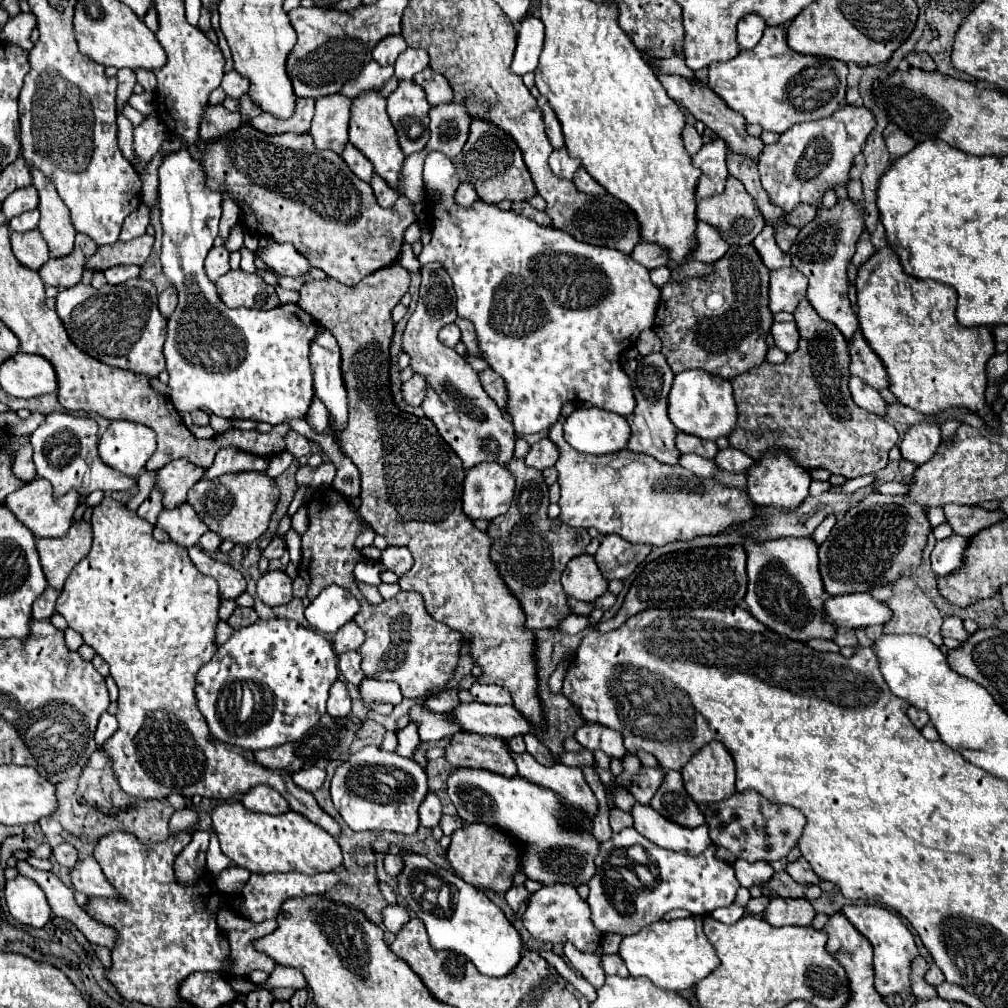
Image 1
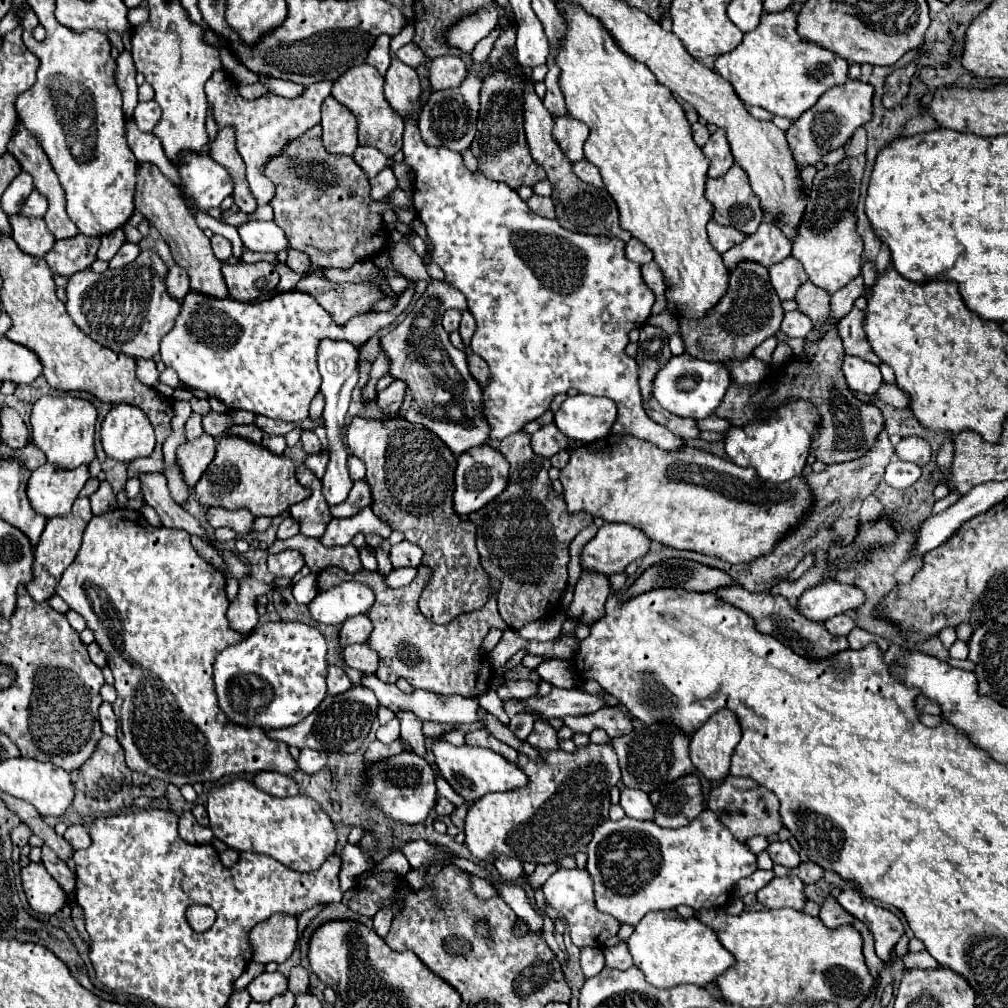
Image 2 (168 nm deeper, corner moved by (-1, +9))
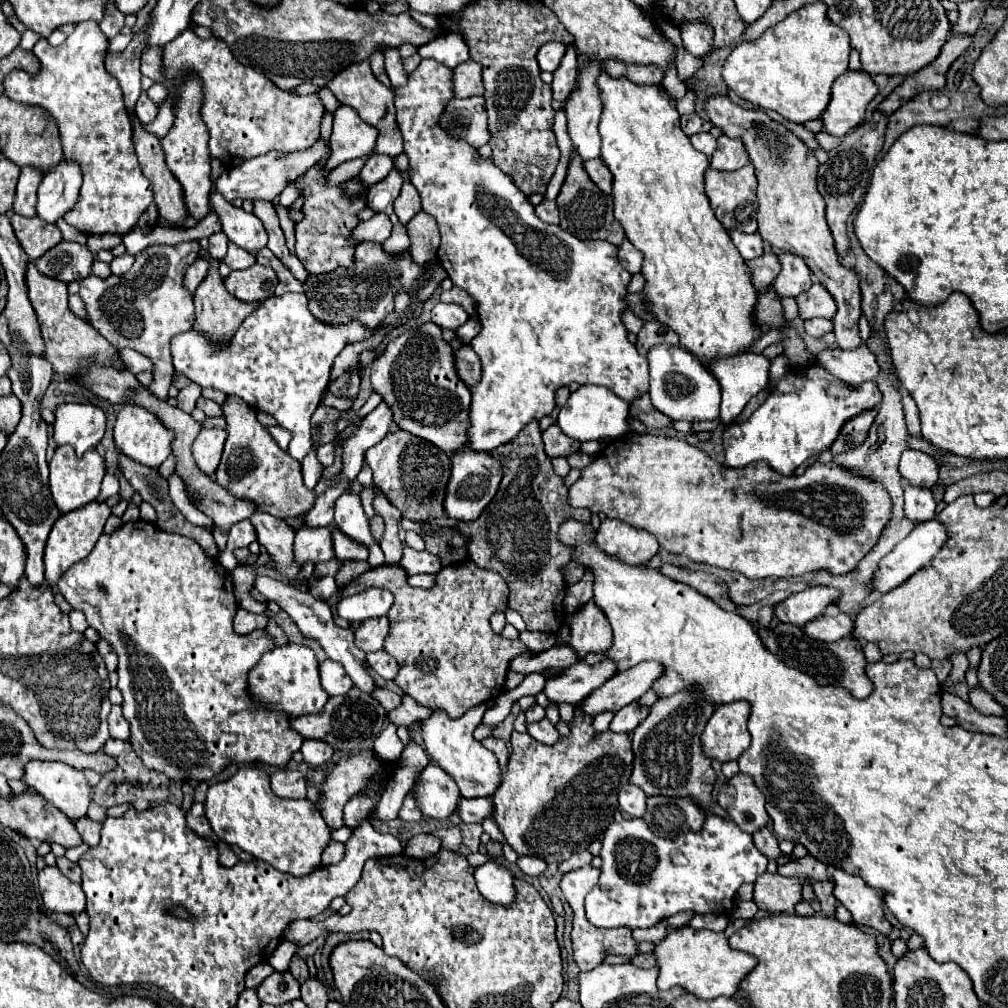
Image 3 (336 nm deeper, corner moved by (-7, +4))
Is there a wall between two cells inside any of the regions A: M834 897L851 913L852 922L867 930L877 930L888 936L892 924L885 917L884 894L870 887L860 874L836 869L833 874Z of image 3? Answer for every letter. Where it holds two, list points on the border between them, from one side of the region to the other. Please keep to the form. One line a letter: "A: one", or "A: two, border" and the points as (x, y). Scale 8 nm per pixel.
A: one

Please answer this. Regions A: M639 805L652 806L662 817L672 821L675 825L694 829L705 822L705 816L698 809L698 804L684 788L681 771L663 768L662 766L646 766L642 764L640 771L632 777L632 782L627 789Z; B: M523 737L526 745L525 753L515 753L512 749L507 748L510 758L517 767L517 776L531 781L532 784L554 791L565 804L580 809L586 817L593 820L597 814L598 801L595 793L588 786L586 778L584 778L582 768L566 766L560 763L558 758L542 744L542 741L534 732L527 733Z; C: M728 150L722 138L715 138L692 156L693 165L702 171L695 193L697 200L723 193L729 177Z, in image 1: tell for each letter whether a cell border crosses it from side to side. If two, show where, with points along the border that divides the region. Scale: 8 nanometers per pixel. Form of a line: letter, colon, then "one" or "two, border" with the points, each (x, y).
A: two, border (665, 770), (661, 784), (649, 801), (650, 805)
B: two, border (526, 752), (545, 765), (552, 765), (558, 761)
C: one

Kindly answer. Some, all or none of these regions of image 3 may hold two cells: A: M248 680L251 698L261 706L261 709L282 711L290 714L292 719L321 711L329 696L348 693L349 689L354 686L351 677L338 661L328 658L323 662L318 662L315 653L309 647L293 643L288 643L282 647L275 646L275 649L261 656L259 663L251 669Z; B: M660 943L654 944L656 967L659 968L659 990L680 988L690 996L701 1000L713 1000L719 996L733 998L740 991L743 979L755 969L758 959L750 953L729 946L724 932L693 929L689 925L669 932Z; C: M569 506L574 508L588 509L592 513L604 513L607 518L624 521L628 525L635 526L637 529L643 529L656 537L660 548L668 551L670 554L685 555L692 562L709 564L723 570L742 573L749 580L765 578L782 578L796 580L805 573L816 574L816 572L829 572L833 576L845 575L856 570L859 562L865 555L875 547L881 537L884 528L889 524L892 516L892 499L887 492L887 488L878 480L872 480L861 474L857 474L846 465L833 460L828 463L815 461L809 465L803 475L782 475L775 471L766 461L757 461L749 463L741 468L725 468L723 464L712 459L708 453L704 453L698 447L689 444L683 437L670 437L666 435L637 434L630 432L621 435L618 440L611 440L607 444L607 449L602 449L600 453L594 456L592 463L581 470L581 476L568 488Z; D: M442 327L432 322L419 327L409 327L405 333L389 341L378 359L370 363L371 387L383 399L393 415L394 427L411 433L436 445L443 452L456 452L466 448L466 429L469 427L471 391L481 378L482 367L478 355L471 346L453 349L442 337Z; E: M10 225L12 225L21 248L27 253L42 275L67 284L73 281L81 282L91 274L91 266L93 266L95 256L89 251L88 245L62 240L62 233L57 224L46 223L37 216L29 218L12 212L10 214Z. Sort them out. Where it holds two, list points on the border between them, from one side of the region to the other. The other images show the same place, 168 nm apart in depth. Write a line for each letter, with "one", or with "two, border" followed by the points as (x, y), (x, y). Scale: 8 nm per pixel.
A: two, border (320, 662), (318, 665), (320, 685), (329, 695)
B: one
C: one
D: two, border (454, 349), (453, 368), (456, 375), (469, 388)
E: two, border (61, 240), (46, 250), (34, 262)

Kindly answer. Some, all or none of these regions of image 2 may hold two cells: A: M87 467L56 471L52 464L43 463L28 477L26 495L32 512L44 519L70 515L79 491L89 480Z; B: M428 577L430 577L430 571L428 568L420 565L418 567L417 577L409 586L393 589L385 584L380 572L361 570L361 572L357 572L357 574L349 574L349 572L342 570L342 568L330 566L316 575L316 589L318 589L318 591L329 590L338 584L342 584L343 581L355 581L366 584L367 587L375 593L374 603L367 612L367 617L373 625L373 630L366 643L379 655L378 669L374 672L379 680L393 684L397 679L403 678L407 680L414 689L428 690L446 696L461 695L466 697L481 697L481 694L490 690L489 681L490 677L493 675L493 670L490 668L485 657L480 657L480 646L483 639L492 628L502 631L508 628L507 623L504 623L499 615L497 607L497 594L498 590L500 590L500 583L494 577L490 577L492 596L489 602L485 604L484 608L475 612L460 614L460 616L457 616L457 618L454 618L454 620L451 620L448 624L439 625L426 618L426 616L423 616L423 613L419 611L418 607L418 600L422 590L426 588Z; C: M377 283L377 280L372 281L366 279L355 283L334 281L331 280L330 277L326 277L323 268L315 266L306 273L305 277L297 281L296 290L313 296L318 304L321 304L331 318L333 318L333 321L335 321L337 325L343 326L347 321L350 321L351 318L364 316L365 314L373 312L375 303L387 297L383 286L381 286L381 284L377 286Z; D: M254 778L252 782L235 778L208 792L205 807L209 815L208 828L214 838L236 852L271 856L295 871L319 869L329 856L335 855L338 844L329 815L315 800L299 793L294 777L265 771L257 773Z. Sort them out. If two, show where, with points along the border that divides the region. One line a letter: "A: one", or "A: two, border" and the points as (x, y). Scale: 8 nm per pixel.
A: one
B: one
C: one
D: two, border (251, 782), (261, 791), (276, 797), (286, 797), (299, 793)

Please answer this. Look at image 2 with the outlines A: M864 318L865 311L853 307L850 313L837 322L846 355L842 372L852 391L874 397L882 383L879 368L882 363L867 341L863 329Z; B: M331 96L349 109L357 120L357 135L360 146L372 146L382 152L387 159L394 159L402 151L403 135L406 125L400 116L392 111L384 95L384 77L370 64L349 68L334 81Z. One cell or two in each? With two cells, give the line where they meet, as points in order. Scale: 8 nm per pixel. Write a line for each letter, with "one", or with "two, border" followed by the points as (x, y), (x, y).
A: two, border (846, 355), (856, 355), (878, 366)
B: one

